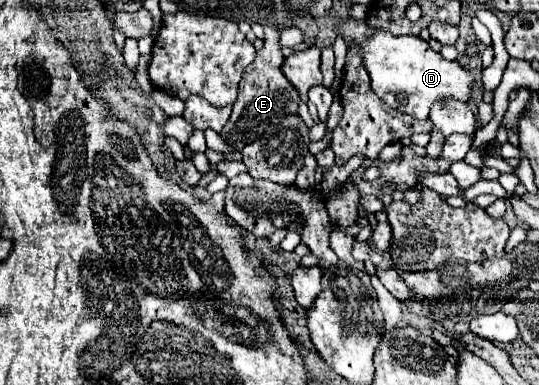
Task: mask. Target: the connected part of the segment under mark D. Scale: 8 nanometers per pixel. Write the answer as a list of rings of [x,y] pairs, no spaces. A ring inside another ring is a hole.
[[[340,20],[340,26],[338,26],[338,34],[344,36],[346,44],[350,46],[352,42],[358,42],[364,50],[364,66],[370,74],[370,80],[372,80],[372,90],[388,104],[392,106],[394,110],[398,112],[406,112],[414,118],[420,118],[420,120],[426,120],[428,114],[430,114],[430,108],[434,102],[442,100],[458,100],[458,102],[464,102],[468,104],[472,100],[472,94],[474,94],[474,76],[472,72],[462,66],[458,60],[446,60],[442,58],[438,52],[434,52],[430,48],[428,42],[424,42],[420,36],[394,36],[386,30],[376,30],[372,32],[370,26],[366,24],[366,20]]]

